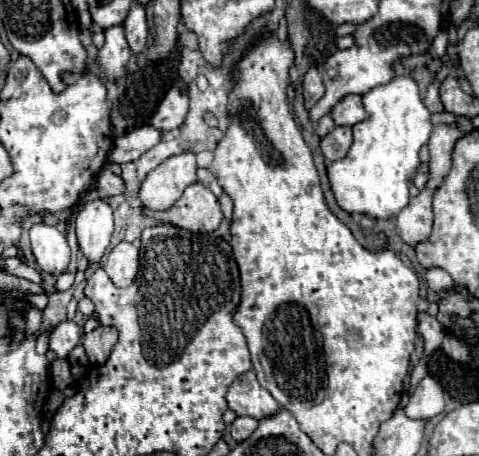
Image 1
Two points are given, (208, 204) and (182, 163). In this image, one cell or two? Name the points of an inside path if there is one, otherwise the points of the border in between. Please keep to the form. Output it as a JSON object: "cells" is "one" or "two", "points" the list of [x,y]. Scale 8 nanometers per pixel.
{"cells":"two","points":[[144,207],[156,211],[168,210],[183,195],[184,189],[187,188],[187,186],[190,186],[191,184],[197,182]]}

